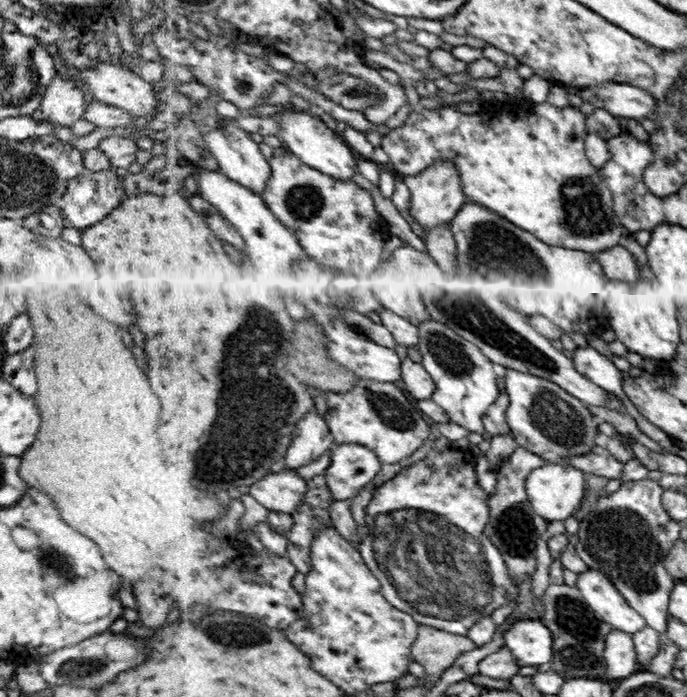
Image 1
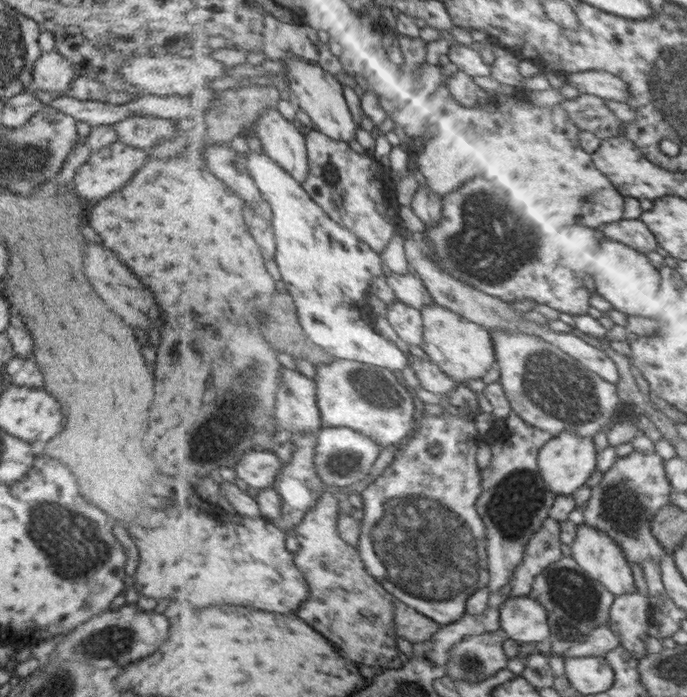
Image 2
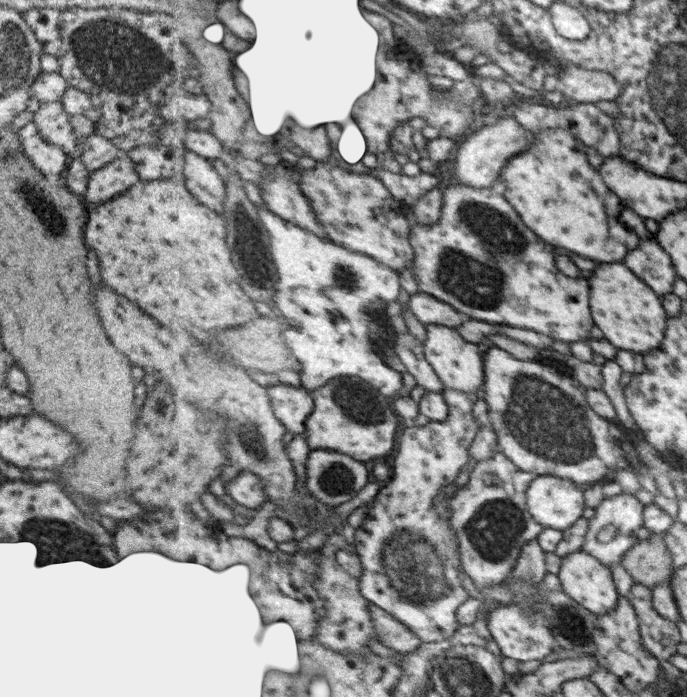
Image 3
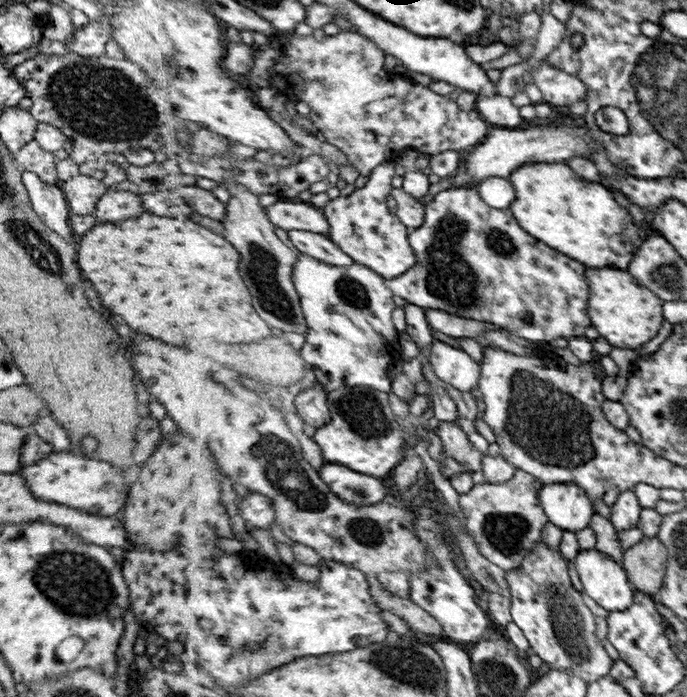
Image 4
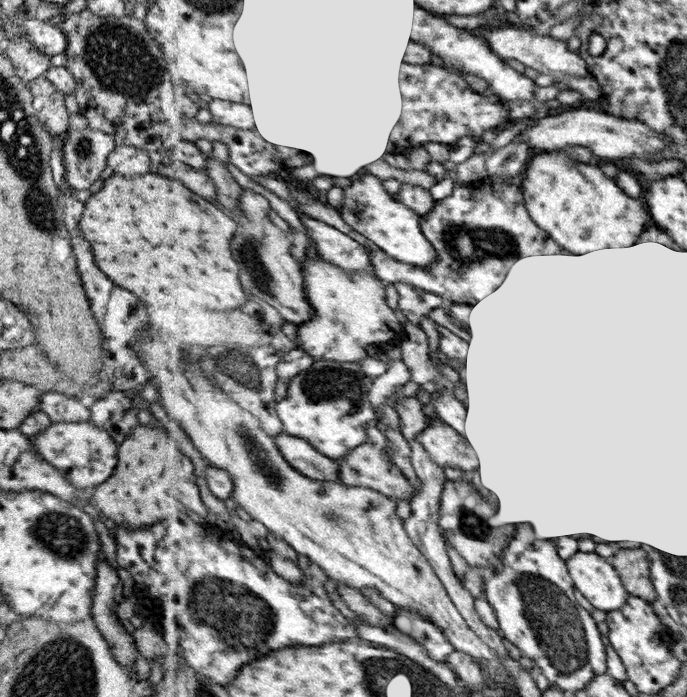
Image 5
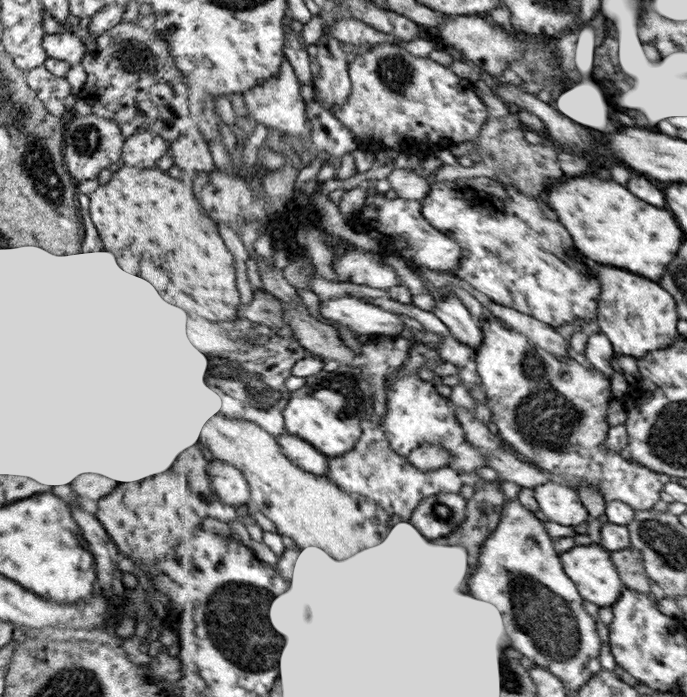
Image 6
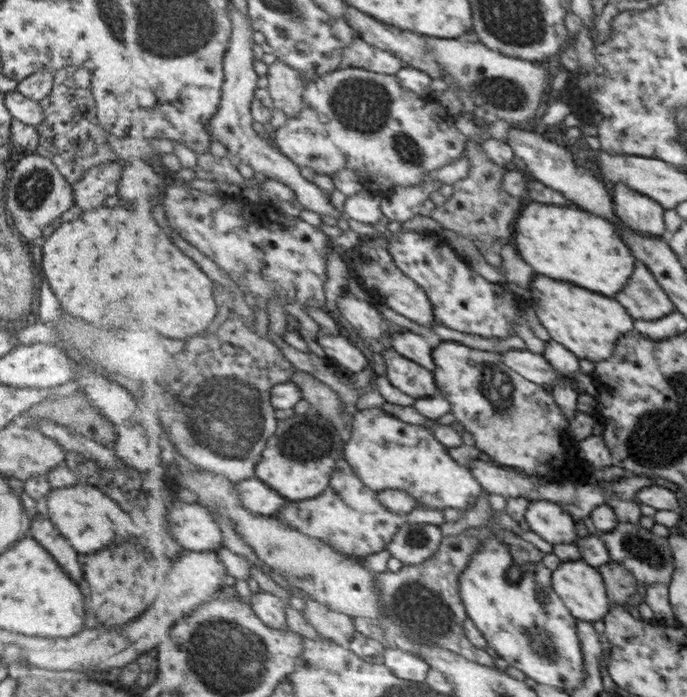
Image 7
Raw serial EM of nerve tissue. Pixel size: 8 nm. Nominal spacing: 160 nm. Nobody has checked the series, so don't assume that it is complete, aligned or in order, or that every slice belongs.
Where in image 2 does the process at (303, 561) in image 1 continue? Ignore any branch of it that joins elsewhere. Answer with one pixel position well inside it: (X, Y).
(299, 487)

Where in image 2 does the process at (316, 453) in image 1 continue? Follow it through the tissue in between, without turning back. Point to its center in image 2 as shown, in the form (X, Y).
(298, 409)

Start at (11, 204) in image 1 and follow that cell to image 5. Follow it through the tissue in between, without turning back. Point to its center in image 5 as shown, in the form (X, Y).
(47, 101)

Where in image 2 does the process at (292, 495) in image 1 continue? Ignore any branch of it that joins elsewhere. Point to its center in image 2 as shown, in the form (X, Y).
(260, 470)

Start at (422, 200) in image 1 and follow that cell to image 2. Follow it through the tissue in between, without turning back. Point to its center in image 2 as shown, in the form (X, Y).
(450, 160)

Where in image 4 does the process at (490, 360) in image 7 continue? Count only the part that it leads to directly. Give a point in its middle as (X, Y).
(570, 441)

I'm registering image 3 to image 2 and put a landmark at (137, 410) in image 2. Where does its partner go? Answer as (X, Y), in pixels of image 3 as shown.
(127, 432)

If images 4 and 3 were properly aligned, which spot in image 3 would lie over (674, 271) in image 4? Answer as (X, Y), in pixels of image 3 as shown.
(671, 271)

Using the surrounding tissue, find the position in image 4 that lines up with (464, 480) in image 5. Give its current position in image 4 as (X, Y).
(477, 485)

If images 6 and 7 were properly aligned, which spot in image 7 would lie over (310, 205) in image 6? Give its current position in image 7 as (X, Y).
(273, 221)

